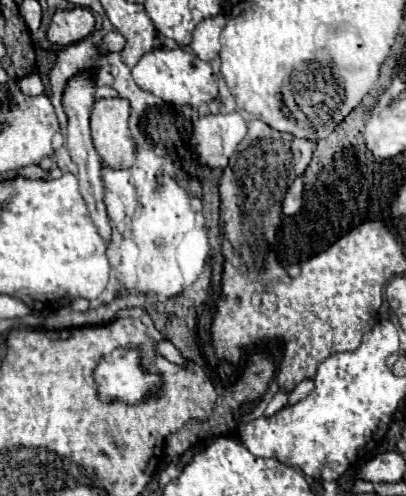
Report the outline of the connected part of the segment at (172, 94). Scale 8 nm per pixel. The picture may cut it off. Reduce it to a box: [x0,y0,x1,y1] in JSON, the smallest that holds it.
[132,48,218,106]

